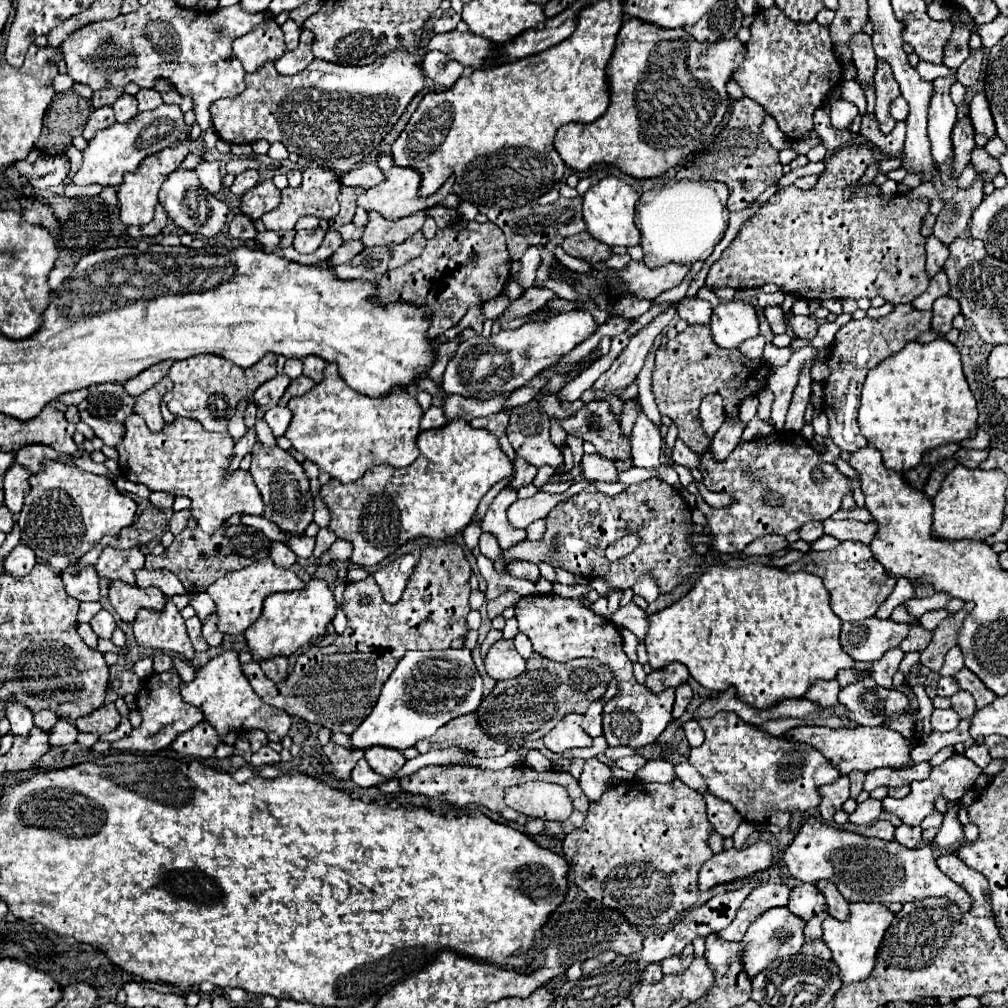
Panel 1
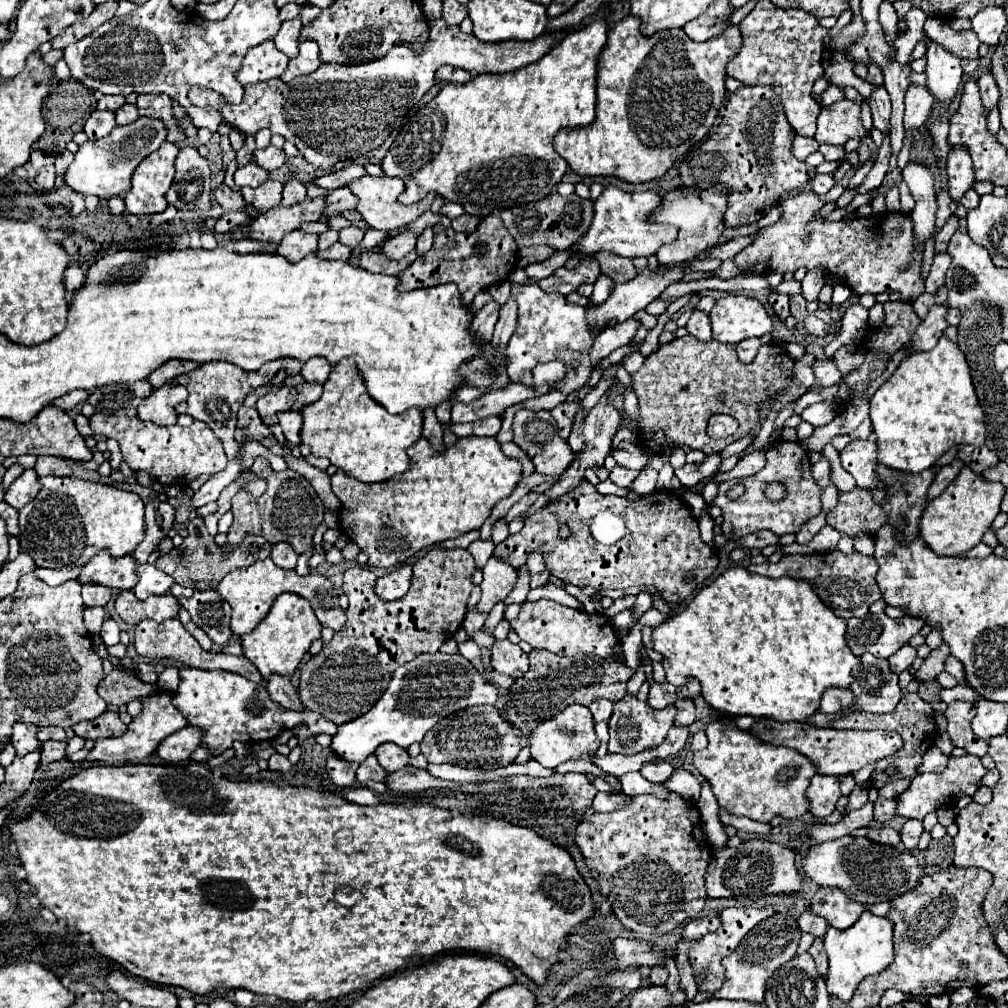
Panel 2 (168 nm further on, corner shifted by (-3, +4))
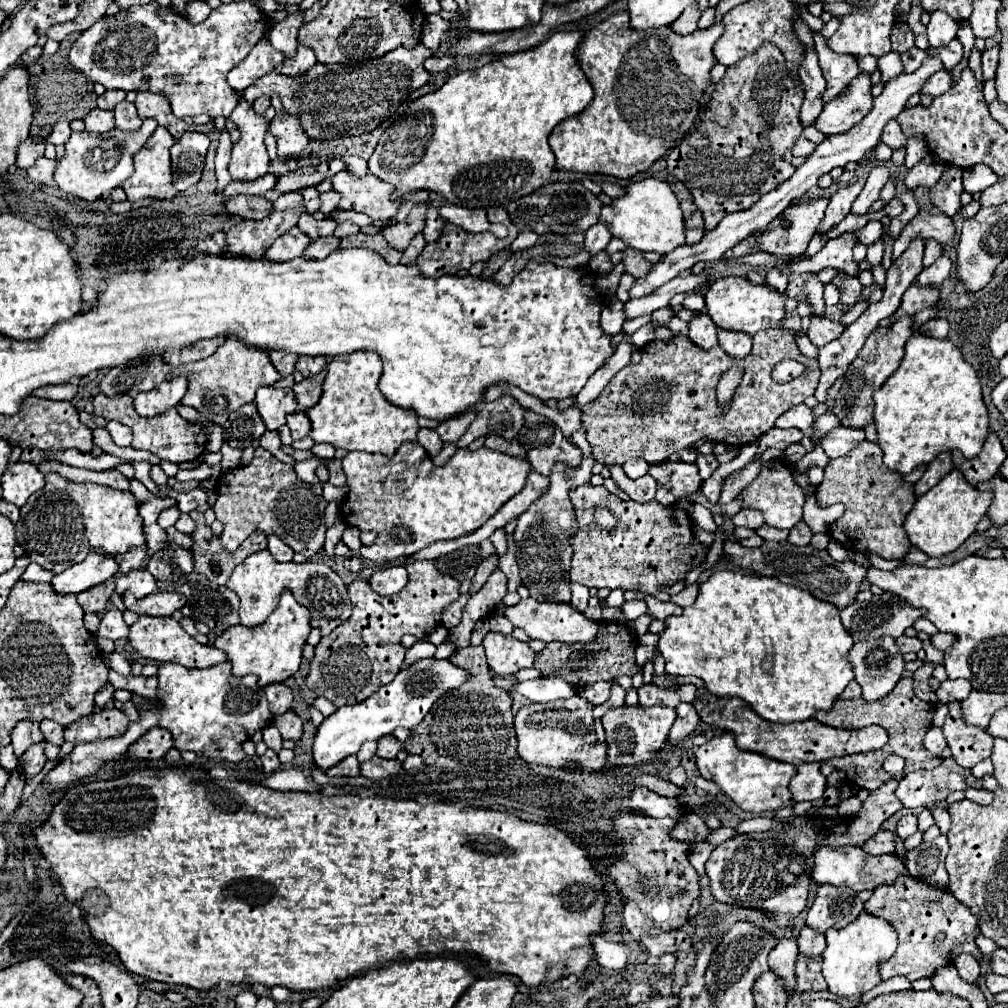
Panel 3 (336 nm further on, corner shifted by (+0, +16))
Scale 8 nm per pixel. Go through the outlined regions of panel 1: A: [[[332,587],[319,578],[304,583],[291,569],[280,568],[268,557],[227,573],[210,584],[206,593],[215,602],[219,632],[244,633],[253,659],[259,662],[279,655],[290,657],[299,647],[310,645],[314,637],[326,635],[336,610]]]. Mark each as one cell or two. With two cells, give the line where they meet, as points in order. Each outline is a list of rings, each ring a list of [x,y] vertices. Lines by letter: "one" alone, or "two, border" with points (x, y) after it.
A: two, border (304, 583), (299, 589), (271, 592), (262, 601), (262, 608), (258, 617), (244, 632)

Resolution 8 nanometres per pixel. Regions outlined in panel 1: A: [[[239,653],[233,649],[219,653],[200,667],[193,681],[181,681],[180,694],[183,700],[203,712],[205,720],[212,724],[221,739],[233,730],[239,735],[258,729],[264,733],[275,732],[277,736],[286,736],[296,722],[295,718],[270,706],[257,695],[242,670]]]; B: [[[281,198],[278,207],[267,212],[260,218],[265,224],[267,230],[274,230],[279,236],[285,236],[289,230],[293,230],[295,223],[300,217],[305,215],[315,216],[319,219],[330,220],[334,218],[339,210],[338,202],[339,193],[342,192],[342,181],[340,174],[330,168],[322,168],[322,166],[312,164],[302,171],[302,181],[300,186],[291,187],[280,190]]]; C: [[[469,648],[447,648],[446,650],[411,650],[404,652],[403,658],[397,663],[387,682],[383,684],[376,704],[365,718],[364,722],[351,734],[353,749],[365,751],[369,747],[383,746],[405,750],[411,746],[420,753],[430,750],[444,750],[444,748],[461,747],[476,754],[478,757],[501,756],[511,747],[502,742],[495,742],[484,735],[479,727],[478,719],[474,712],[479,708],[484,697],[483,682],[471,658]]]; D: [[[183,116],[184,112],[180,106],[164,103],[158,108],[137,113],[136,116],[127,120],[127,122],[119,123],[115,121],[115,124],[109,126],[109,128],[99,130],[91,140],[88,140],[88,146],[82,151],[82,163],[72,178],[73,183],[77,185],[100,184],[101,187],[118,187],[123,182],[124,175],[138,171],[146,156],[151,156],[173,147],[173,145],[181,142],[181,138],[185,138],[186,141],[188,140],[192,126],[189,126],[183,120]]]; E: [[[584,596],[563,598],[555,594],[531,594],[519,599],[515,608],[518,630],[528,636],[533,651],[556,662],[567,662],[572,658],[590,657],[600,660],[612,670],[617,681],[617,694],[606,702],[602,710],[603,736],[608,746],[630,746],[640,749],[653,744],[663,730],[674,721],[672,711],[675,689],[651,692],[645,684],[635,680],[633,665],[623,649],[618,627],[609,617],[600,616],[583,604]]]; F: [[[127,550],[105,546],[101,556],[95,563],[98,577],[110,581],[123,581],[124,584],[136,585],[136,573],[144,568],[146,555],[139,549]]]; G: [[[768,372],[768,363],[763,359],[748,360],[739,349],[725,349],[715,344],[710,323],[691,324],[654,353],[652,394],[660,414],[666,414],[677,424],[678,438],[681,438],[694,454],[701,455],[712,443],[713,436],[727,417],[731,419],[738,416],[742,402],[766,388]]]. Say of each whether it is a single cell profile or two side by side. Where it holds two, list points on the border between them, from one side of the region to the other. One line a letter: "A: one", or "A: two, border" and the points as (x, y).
A: one
B: one
C: two, border (473, 713), (465, 713), (450, 719), (432, 735), (421, 739), (415, 746)
D: one
E: one
F: one
G: two, border (728, 416), (717, 393), (708, 393), (700, 401), (698, 417), (701, 430), (711, 439)

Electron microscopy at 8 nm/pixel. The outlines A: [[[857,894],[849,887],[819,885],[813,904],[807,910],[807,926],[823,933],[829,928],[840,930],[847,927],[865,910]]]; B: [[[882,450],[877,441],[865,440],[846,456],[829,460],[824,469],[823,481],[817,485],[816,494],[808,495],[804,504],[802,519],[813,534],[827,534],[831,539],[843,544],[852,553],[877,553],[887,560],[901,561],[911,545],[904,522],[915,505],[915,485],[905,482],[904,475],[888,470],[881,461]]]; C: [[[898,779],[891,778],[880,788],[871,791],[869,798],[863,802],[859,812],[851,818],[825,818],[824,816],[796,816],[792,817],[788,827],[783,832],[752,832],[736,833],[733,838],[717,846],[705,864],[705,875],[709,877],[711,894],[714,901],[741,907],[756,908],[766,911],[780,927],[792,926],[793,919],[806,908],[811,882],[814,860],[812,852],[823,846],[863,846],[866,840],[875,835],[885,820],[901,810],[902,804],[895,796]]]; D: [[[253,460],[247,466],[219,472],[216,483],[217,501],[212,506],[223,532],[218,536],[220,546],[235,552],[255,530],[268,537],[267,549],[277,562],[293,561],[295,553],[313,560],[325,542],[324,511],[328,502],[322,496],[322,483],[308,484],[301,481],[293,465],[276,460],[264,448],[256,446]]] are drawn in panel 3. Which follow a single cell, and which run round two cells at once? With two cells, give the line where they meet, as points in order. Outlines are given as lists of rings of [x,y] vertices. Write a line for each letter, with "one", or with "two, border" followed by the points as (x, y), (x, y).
A: one
B: two, border (815, 495), (820, 506), (837, 502), (843, 505), (843, 512), (827, 529), (830, 536)
C: one
D: two, border (267, 536), (270, 534), (278, 535), (296, 552)

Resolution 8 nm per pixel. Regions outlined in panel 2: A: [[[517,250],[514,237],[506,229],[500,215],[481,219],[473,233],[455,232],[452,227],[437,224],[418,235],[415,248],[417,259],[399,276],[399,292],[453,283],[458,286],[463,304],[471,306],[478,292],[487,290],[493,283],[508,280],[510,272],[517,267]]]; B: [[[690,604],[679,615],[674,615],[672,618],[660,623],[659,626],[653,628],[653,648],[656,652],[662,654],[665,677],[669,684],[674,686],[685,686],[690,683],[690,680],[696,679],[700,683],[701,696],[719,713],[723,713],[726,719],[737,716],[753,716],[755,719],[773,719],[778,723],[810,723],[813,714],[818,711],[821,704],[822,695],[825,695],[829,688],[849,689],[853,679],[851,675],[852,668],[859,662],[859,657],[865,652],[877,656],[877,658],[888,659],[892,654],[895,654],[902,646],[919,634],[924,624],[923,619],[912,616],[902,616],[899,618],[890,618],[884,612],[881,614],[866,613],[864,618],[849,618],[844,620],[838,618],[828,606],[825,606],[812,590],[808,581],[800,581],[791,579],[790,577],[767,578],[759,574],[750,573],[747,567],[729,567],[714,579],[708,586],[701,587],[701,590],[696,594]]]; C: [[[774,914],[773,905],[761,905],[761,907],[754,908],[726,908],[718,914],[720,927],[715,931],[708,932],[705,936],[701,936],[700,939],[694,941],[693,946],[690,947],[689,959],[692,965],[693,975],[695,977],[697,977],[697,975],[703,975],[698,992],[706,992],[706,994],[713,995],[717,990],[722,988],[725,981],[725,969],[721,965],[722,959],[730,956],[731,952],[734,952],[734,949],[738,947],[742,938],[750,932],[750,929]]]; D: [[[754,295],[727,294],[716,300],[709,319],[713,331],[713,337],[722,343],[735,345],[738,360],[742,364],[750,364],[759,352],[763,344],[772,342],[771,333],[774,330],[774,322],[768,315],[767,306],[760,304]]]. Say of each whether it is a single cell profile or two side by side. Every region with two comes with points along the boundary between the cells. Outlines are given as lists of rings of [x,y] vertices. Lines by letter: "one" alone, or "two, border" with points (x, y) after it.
A: two, border (433, 228), (431, 246), (422, 255), (417, 257)
B: two, border (847, 620), (844, 629), (845, 642), (849, 649), (858, 657)
C: one
D: two, border (770, 334), (766, 333), (762, 337), (742, 339), (734, 344)

